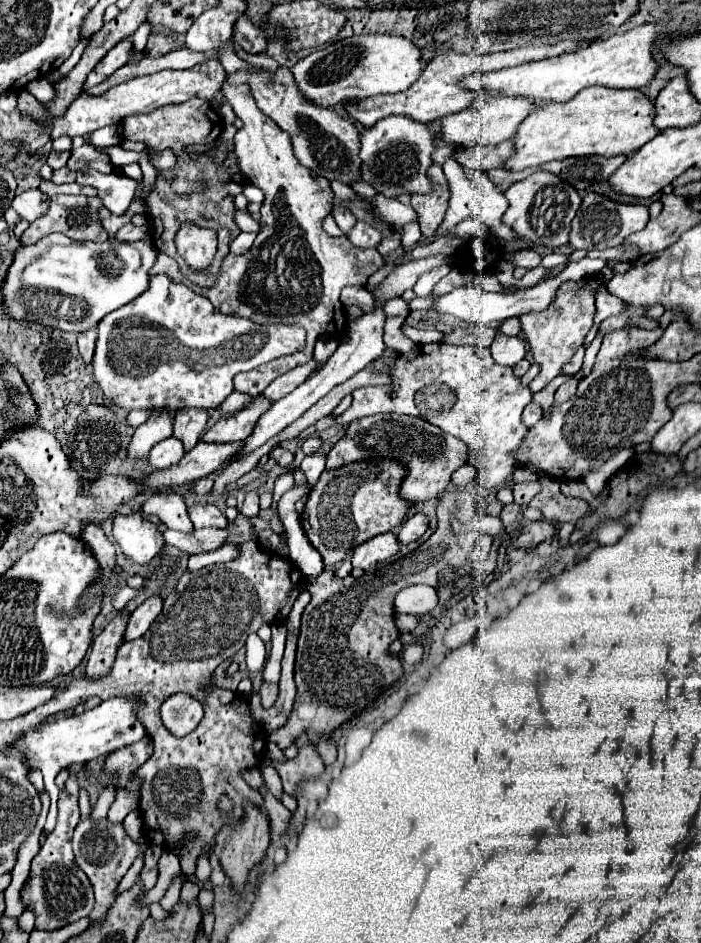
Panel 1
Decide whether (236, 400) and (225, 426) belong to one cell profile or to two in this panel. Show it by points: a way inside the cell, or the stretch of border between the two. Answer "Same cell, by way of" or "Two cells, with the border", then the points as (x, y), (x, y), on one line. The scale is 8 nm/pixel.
Two cells, with the border (221, 416), (227, 417), (229, 416), (229, 414), (236, 413), (236, 411), (239, 411), (243, 406), (249, 405), (250, 401), (253, 401), (253, 398)

